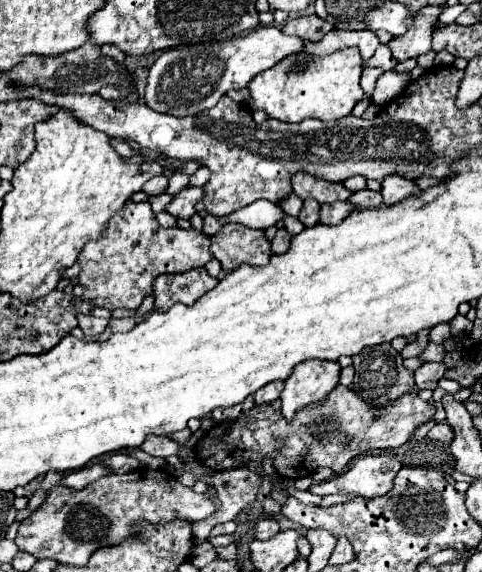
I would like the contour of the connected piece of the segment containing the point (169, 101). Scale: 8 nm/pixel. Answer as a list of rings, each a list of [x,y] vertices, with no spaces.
[[[259,26],[245,36],[227,38],[211,48],[173,48],[163,52],[149,70],[145,104],[155,112],[165,112],[173,116],[191,116],[207,108],[213,108],[217,100],[231,88],[245,88],[249,80],[271,68],[281,58],[301,52],[303,40],[297,36],[287,36],[279,26]]]

